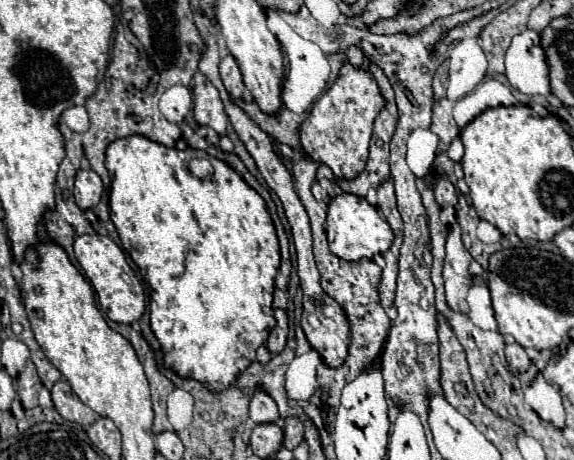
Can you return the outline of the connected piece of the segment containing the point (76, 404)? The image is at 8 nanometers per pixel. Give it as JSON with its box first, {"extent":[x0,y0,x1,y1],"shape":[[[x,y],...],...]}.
{"extent":[51,379,101,427],"shape":[[[59,379],[53,389],[51,389],[51,397],[53,397],[53,403],[55,403],[55,409],[59,411],[59,415],[67,421],[75,421],[83,427],[89,427],[93,425],[97,419],[101,419],[99,413],[95,413],[91,407],[83,405],[79,401],[79,397],[75,397],[69,381],[65,379]]]}

